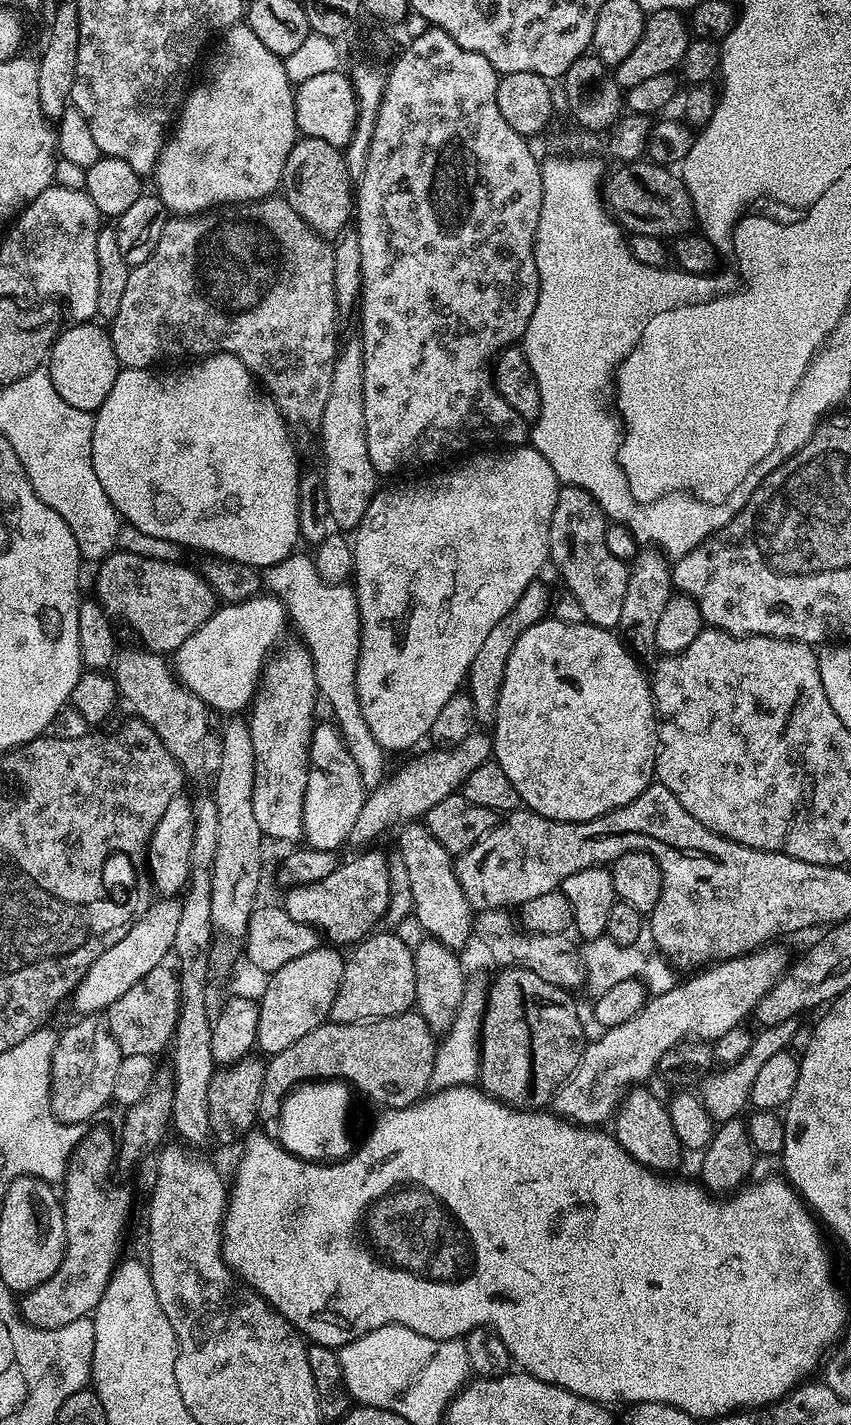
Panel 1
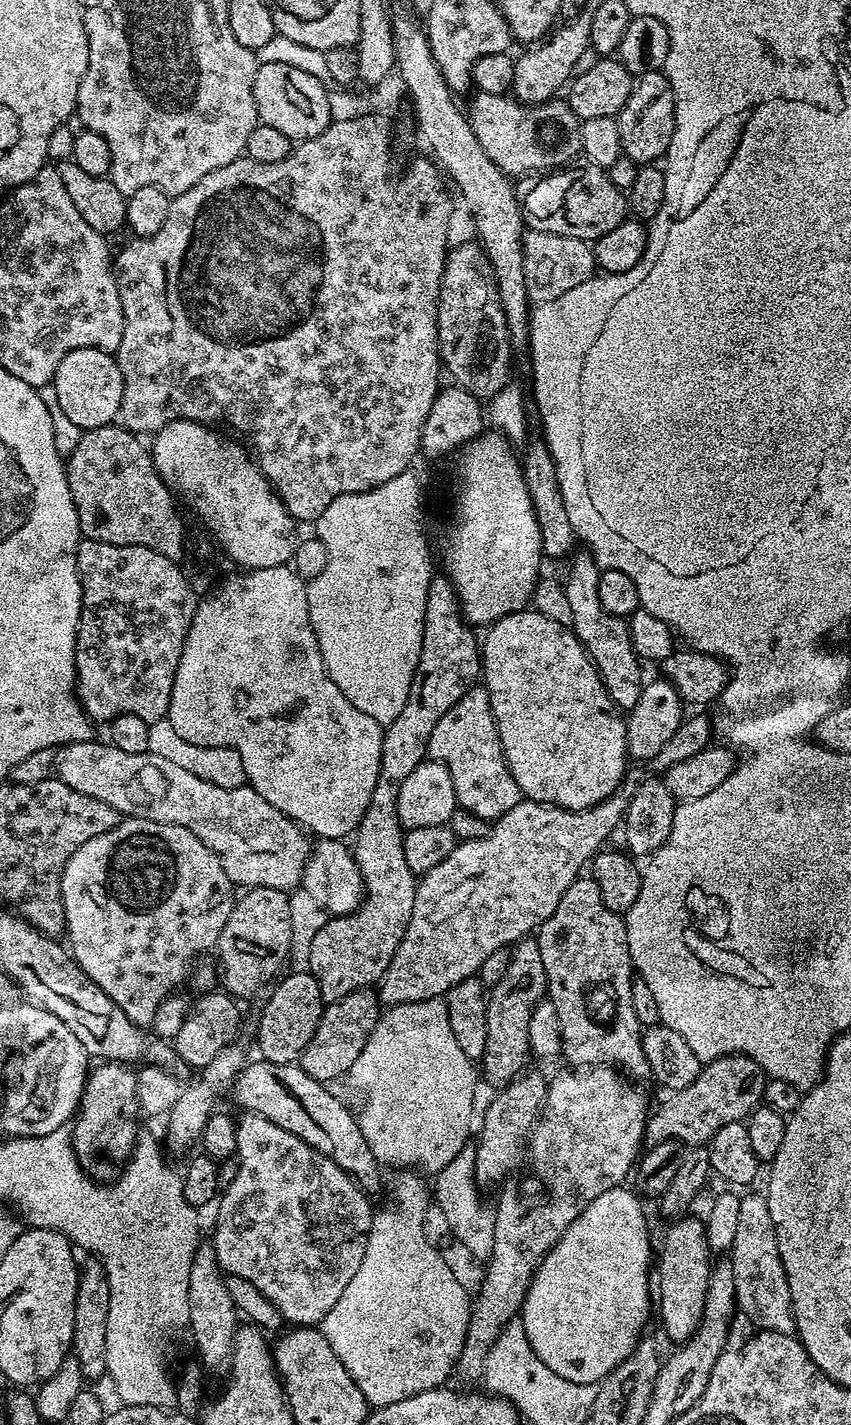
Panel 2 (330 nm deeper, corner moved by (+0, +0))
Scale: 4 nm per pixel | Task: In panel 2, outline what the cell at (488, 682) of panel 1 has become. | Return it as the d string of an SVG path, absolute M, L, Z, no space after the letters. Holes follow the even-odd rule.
M473 686L438 718L438 726L430 734L427 755L431 759L442 762L446 770L450 770L450 778L454 778L454 794L459 807L470 810L470 814L478 814L478 818L493 822L508 810L518 806L522 797L518 782L514 782L514 774L508 772L508 763L504 757L504 751L500 745L500 735L496 729L496 719L490 706L490 698L487 690L482 686Z

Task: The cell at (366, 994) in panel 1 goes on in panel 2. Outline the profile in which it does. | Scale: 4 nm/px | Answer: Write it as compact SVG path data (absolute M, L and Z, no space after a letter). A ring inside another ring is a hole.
M372 990L351 992L346 998L338 998L338 1002L327 1005L318 1022L318 1030L314 1030L314 1038L310 1038L302 1050L298 1061L301 1070L321 1082L347 1077L350 1066L354 1066L358 1054L362 1054L362 1046L366 1046L381 1015L382 1004Z

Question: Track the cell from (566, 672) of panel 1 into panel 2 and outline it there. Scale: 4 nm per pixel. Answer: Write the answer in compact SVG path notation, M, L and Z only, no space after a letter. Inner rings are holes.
M534 610L503 616L485 632L482 687L488 692L508 772L514 774L521 797L568 811L590 808L610 798L623 783L630 764L625 717L606 694L606 686L602 686L602 678L583 642L571 627L550 622L550 618Z

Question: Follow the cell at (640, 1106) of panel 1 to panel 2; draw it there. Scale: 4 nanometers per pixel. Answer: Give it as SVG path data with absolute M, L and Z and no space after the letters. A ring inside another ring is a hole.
M684 1214L673 1219L664 1232L664 1241L658 1244L658 1259L654 1272L660 1275L660 1296L658 1292L658 1312L664 1323L664 1332L675 1342L683 1342L692 1336L700 1324L701 1312L704 1309L706 1290L710 1282L713 1253L707 1242L707 1230L700 1216Z

